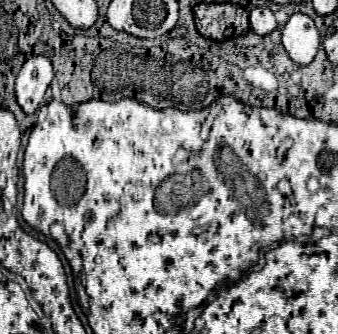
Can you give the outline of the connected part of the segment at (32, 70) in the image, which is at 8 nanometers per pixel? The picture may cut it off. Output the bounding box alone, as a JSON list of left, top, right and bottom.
[16,57,54,113]

